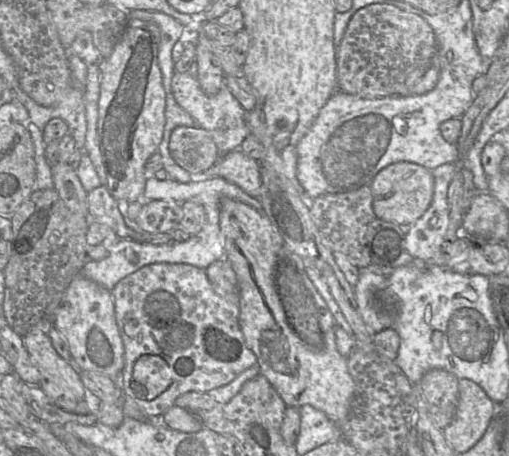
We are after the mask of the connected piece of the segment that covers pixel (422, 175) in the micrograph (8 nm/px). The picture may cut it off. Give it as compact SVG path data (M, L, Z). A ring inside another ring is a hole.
M411 162L388 165L373 178L370 189L375 217L397 225L413 225L428 209L434 192L431 170Z

